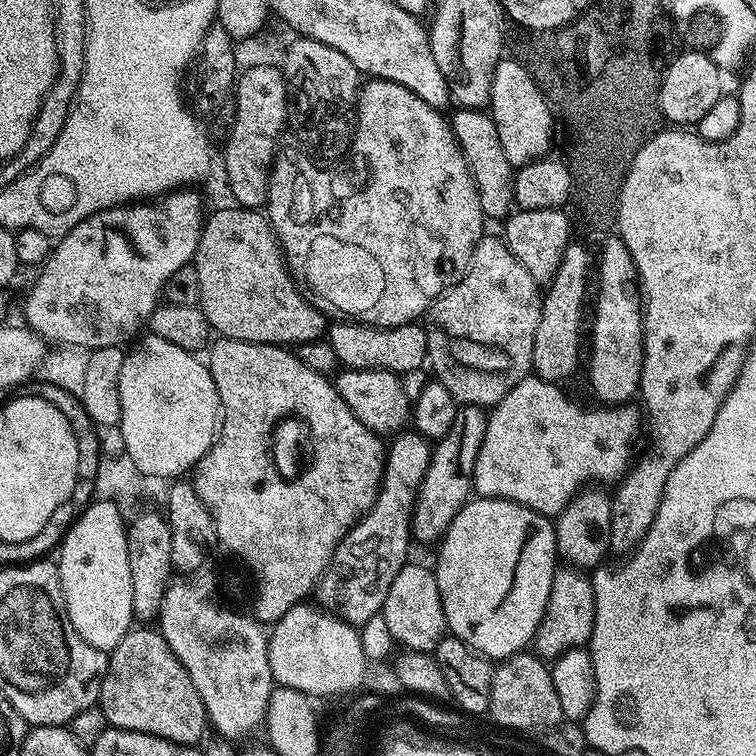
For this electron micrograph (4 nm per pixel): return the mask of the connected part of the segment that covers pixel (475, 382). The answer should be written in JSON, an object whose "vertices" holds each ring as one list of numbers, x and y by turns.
{"vertices":[[485,234,470,254,464,277,451,288,445,288,428,308,426,313,426,338,428,359,433,377,450,390,461,405,479,404,495,406,518,382,532,372,534,358,534,334,538,330,541,289,530,278,526,266,510,254,510,246,499,235]]}

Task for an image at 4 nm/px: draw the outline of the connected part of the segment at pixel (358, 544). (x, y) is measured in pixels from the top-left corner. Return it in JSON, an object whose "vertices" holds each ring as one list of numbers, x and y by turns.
{"vertices":[[405,430,391,437,384,458,384,477,374,506,338,542,332,561,328,563,328,571,319,581,318,593,320,592,321,598,324,599,323,607,350,625,364,625,374,615,383,613,386,594,390,594,390,585,393,584,394,578,398,578,398,570,402,570,404,565,409,563,408,543,413,543,414,540,412,513,424,475,430,466,432,449,430,441,415,430]]}

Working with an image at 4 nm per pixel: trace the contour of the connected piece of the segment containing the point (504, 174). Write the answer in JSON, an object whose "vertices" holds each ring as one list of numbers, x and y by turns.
{"vertices":[[465,108,457,113,456,117,451,117,450,127,461,146,472,176,476,179,476,189,482,210,489,221,503,222,514,211,512,194,514,169,510,158,506,158,506,150,502,150,502,141,498,139,498,126,492,121,491,115,484,110]]}

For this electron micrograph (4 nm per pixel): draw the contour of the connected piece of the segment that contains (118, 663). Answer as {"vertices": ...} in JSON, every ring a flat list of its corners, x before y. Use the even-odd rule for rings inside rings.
{"vertices":[[133,627,132,631,126,634,126,638,122,638,122,642,118,642,118,646,112,649,98,706,104,711,109,725,113,728,145,732,175,744,199,745,205,739,204,728,206,729,202,698,198,690,194,690,194,682,190,682,190,674,186,674,182,662,178,662,164,635,158,630,152,629,151,632,148,628,151,627]]}

